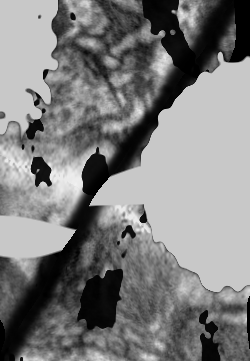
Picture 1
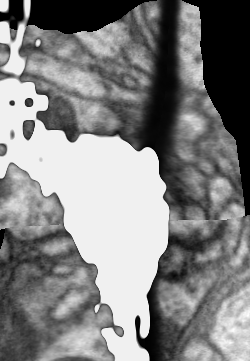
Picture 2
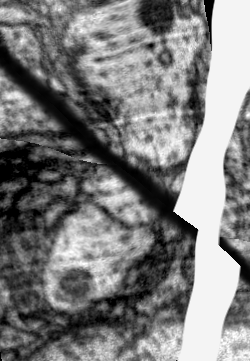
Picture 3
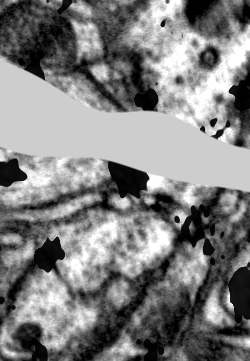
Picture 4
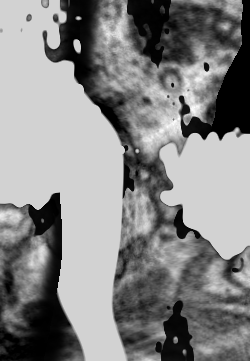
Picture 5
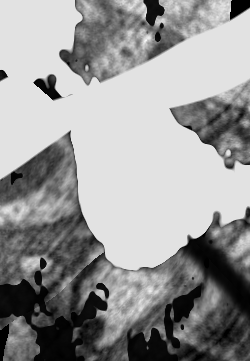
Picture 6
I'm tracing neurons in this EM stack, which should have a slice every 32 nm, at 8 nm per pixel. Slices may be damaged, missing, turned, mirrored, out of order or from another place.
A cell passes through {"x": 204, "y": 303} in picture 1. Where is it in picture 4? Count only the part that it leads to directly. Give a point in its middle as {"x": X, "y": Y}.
{"x": 212, "y": 311}

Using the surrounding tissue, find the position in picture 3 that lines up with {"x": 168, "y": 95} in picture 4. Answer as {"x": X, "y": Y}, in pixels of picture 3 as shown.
{"x": 127, "y": 108}

